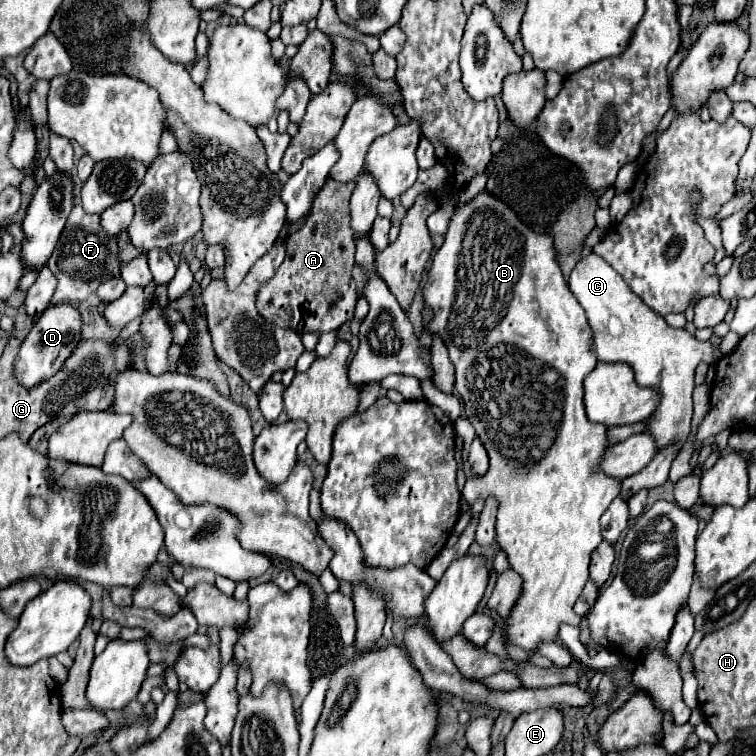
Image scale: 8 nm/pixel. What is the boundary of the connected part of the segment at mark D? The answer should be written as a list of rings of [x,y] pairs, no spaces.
[[[51,303],[41,317],[33,323],[21,351],[15,359],[15,377],[23,387],[33,387],[41,381],[51,379],[63,365],[63,361],[75,351],[81,341],[81,313],[73,303]]]

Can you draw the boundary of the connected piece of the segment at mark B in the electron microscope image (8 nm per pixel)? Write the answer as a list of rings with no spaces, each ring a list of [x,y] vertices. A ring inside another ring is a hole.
[[[481,191],[477,197],[473,197],[471,201],[463,203],[463,205],[455,205],[455,211],[451,215],[451,221],[449,221],[449,227],[445,233],[445,243],[441,245],[441,249],[433,257],[429,281],[425,283],[423,297],[425,297],[425,305],[431,307],[435,313],[433,321],[429,323],[429,333],[437,333],[449,349],[449,357],[455,365],[455,375],[457,375],[457,393],[463,399],[465,417],[475,427],[475,433],[483,441],[483,445],[489,453],[489,459],[491,459],[491,465],[489,465],[489,471],[485,477],[471,479],[465,483],[463,497],[467,503],[473,503],[477,497],[487,499],[491,493],[493,493],[493,497],[497,497],[499,507],[495,542],[500,549],[505,551],[513,571],[517,571],[523,577],[523,593],[521,593],[521,597],[519,597],[519,601],[513,607],[513,613],[509,617],[507,639],[513,645],[523,647],[525,651],[535,651],[539,641],[553,641],[557,637],[559,625],[563,621],[569,625],[579,625],[581,617],[573,613],[573,603],[577,601],[585,581],[589,579],[591,553],[601,543],[599,517],[609,507],[609,503],[621,493],[621,481],[613,479],[601,471],[601,457],[605,457],[605,451],[611,447],[607,427],[599,425],[599,423],[591,423],[587,419],[585,407],[583,407],[583,379],[597,365],[595,357],[589,353],[591,331],[589,331],[589,325],[585,319],[585,311],[581,309],[577,299],[571,295],[571,291],[563,279],[563,273],[557,265],[557,251],[555,251],[553,239],[537,235],[535,231],[525,227],[525,223],[521,223],[517,213],[507,203],[503,203],[501,199],[497,199],[495,195],[491,195],[487,191]]]

